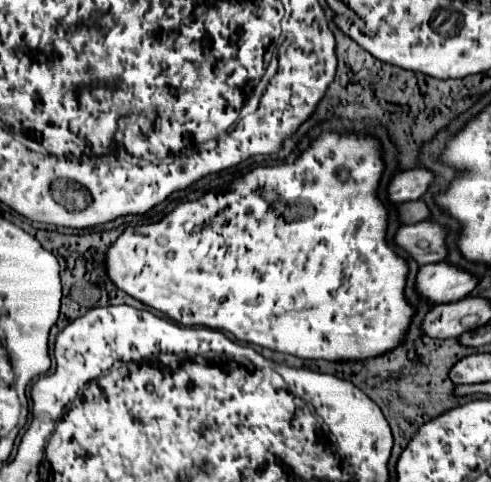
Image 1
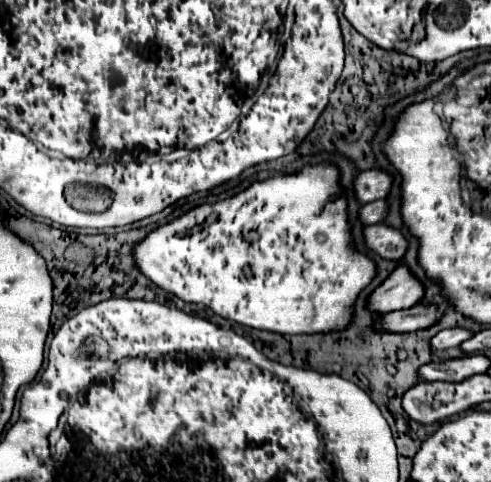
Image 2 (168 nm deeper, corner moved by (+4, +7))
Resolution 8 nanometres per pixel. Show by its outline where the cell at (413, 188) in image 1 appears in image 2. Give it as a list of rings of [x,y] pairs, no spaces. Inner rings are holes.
[[[385,169],[361,171],[355,179],[355,197],[361,203],[371,203],[377,199],[385,199],[393,187],[393,175]]]

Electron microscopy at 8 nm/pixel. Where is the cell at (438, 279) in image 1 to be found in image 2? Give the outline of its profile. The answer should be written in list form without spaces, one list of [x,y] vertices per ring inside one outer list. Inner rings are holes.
[[[401,263],[369,297],[369,309],[379,313],[389,313],[397,309],[409,309],[417,305],[425,295],[425,287],[411,273],[411,269]]]

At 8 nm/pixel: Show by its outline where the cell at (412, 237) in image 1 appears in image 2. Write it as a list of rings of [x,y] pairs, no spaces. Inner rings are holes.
[[[383,223],[365,227],[365,243],[371,251],[393,261],[401,261],[409,249],[409,241],[401,235],[401,231]]]

